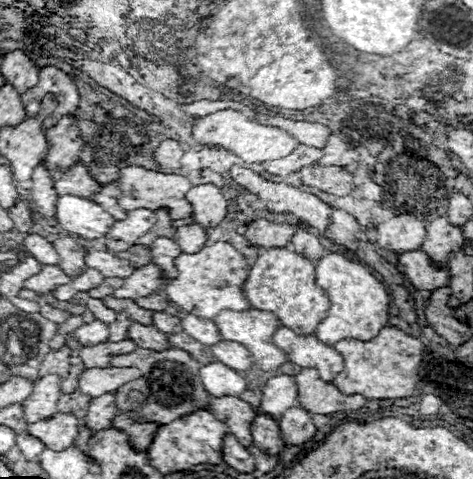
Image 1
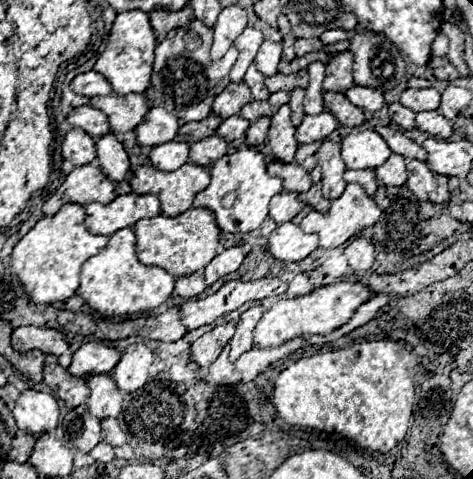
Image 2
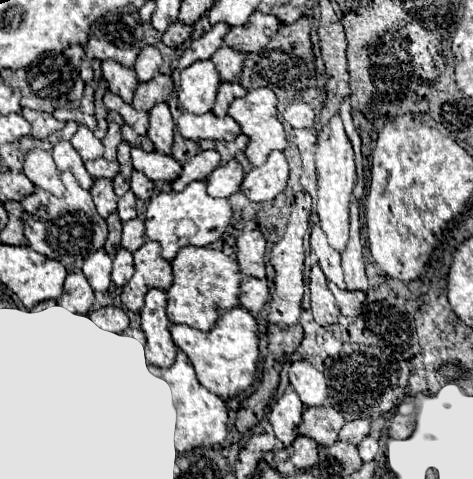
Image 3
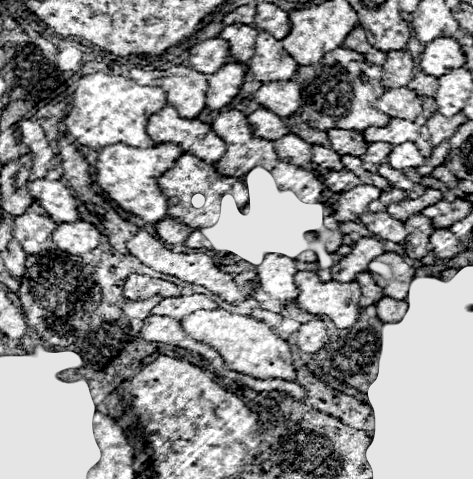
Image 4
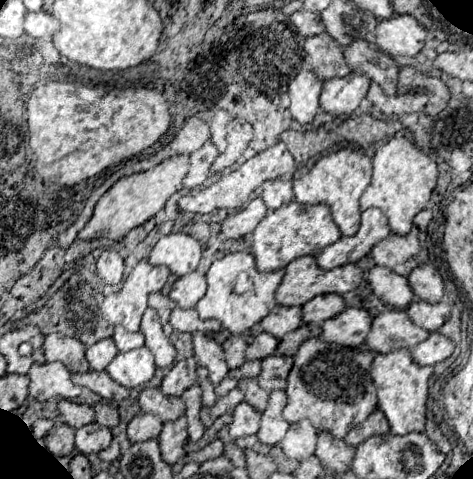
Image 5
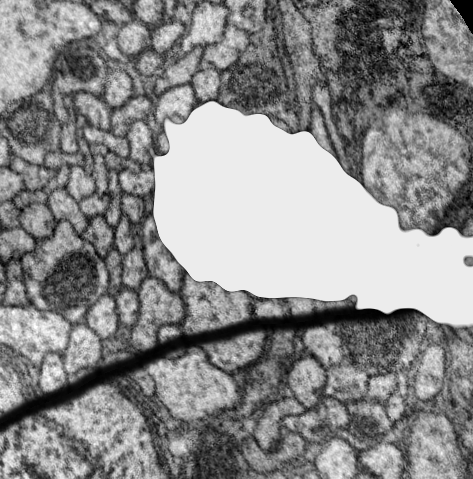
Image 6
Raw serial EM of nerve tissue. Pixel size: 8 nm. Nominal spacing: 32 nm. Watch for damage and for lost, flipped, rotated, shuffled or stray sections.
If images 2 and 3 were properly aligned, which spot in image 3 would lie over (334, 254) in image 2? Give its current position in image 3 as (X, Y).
(295, 139)

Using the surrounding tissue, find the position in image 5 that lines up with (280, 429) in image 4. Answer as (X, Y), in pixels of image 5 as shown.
(47, 203)

